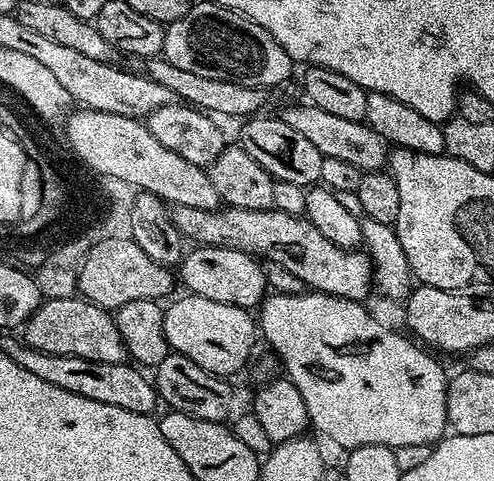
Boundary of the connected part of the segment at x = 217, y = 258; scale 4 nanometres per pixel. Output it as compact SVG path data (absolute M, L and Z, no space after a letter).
M204 245L194 247L183 256L180 262L180 270L182 269L182 277L180 273L180 281L187 285L189 292L195 297L203 297L204 299L212 299L212 303L228 303L232 307L240 307L241 309L257 310L261 306L264 298L268 293L268 286L264 271L261 270L262 262L252 253L245 253L239 249L229 249L228 247L212 247Z

